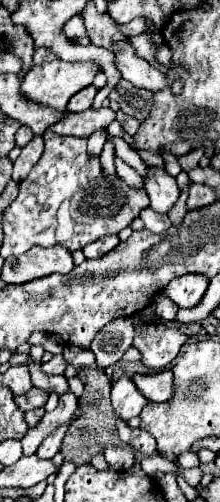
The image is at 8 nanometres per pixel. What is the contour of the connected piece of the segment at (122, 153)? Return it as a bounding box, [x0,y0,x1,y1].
[106,134,146,177]

